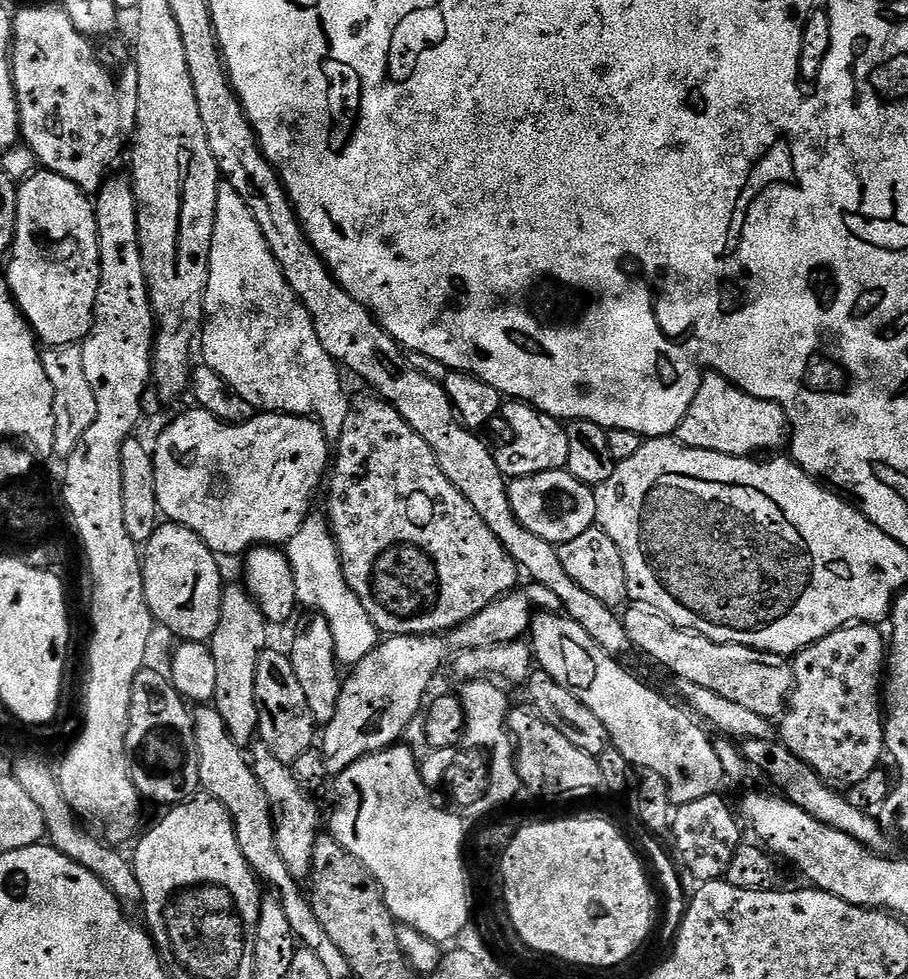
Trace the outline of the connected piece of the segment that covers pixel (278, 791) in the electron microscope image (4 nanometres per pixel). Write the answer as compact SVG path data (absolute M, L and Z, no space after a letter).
M262 742L251 745L250 763L252 772L258 778L262 790L266 790L266 798L272 807L272 818L276 825L276 845L278 854L282 854L282 862L286 862L286 870L295 878L307 877L312 871L312 854L317 836L321 835L322 808L315 804L313 797L304 791L298 782L294 782L294 774L289 765L278 762L274 754Z

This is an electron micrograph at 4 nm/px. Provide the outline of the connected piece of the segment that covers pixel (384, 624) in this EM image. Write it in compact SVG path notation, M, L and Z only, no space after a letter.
M367 395L351 401L346 426L342 426L342 434L334 444L334 459L326 480L326 519L336 540L340 566L377 632L385 637L443 634L513 591L518 584L518 569L502 542L490 534L490 526L478 518L478 510L442 474L434 450L422 442L394 406Z

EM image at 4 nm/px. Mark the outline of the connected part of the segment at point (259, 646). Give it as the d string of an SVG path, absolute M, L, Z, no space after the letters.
M225 587L218 626L210 641L214 670L218 670L214 707L232 739L241 746L253 743L260 726L260 711L256 709L256 671L261 652L269 647L268 628L270 629L269 621L265 620L260 605L243 587Z

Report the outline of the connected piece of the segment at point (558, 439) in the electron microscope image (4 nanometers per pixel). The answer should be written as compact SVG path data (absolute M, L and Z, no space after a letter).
M523 402L505 403L502 408L502 420L508 423L508 428L512 431L512 441L495 449L498 470L502 470L505 478L533 476L567 469L570 442L567 427L561 421Z

